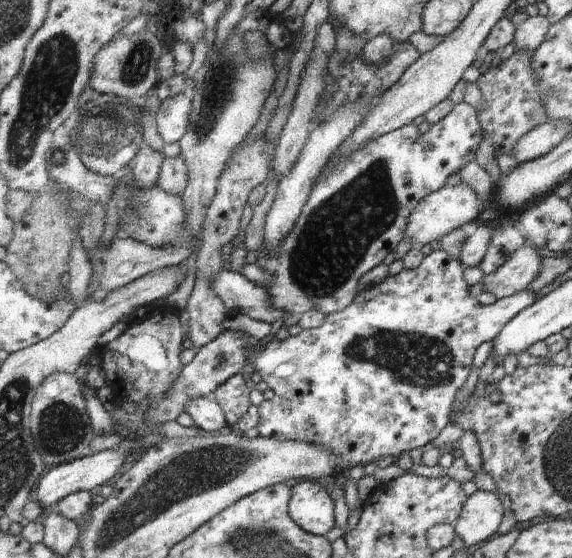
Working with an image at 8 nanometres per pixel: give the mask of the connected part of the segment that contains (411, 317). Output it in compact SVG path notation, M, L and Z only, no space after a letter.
M443 249L431 253L423 259L417 269L403 269L399 274L388 276L381 285L363 288L360 286L358 297L347 309L325 316L325 320L318 328L303 330L297 336L291 336L285 340L273 339L256 359L255 369L268 387L274 392L274 398L261 405L261 417L257 431L259 436L265 436L279 441L301 441L301 443L313 443L329 449L335 453L343 465L365 466L377 462L381 457L399 457L401 453L413 451L417 447L423 448L429 441L437 439L439 433L447 427L451 420L453 402L457 397L457 391L467 383L473 367L473 355L481 343L492 341L506 324L514 319L523 309L534 304L535 295L530 290L519 291L514 295L499 299L492 305L481 305L475 297L471 297L471 289L465 278L466 267L451 257Z

